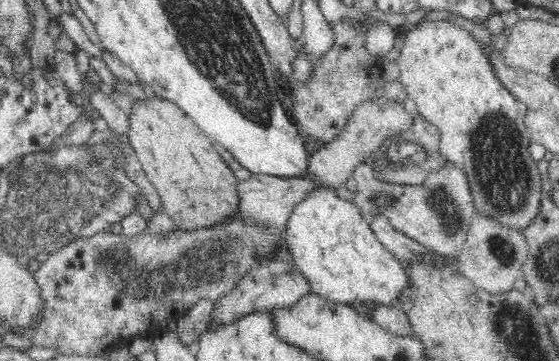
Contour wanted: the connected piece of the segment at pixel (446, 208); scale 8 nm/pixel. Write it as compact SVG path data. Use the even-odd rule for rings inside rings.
M360 163L355 167L353 178L357 185L353 204L366 221L370 221L370 213L381 213L386 215L398 232L418 242L428 251L442 256L459 255L467 239L473 214L477 210L473 204L467 175L461 166L447 163L440 170L432 170L425 174L424 181L420 185L382 183L376 179L375 173L366 163ZM382 185L386 185L386 189Z

